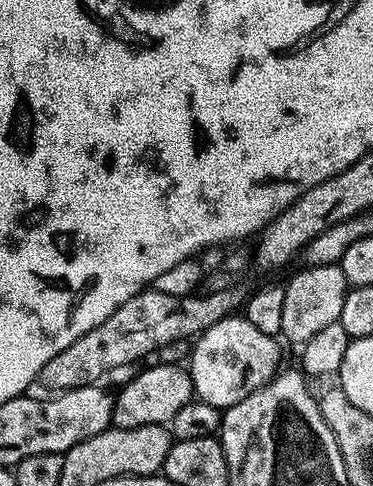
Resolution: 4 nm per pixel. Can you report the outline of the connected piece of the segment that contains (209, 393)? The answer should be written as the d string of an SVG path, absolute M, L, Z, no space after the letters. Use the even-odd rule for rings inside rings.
M229 314L200 333L190 357L190 371L195 395L210 406L226 409L242 402L249 392L256 392L277 375L281 341L262 334L240 314Z

